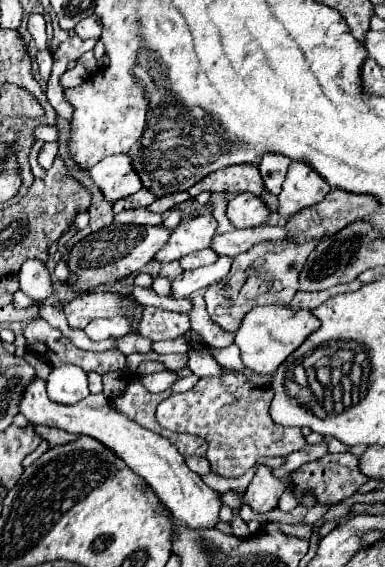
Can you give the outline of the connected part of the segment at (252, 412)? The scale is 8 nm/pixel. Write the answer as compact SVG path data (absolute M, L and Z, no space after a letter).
M226 371L220 377L202 377L194 389L176 393L164 399L164 403L158 405L156 419L164 429L170 429L174 433L192 433L192 435L204 437L208 441L206 459L212 463L214 473L224 475L224 477L240 477L250 467L254 467L254 463L260 457L290 455L294 451L300 451L306 445L306 437L302 435L300 427L282 427L272 421L270 401L272 401L272 389L252 389L246 385L244 371Z

